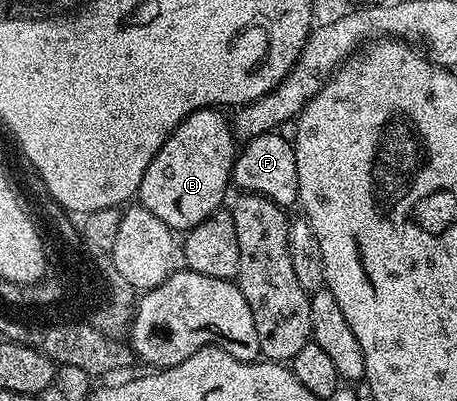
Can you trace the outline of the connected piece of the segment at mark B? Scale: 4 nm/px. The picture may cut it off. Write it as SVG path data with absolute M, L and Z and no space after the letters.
M203 109L181 123L160 145L156 157L144 169L137 202L152 217L164 221L171 231L185 233L223 206L226 190L232 187L236 136L229 118L218 109Z

